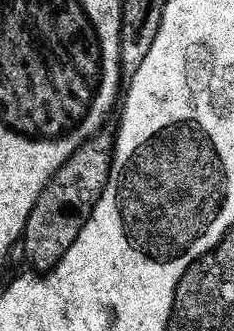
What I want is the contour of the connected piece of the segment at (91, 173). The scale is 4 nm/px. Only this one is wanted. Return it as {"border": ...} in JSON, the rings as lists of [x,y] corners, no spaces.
{"border":[[[97,132],[67,158],[64,166],[60,166],[60,170],[56,170],[56,174],[52,174],[50,181],[40,190],[20,237],[20,248],[26,251],[27,262],[38,271],[35,273],[49,273],[64,258],[72,242],[76,242],[106,185],[113,155],[114,132]]]}

